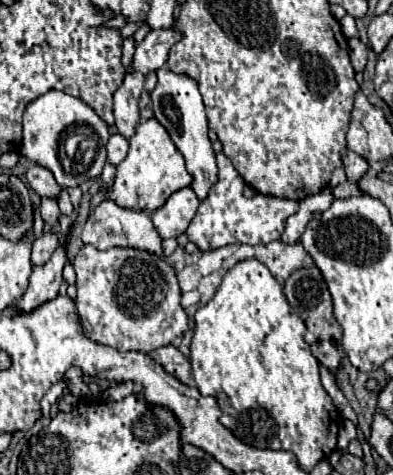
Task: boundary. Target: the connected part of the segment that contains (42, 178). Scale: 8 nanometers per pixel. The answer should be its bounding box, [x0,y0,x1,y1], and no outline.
[25,165,63,199]

